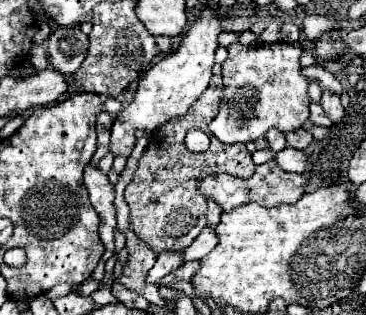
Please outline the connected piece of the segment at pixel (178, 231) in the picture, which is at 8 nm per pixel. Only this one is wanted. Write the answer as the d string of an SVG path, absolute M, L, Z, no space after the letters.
M214 75L210 82L211 84L205 89L205 93L189 107L187 115L171 119L169 123L165 123L163 127L155 129L149 135L149 145L147 145L143 157L139 159L139 165L137 165L137 171L135 171L133 179L131 179L131 183L125 189L125 201L129 203L129 209L131 209L133 231L147 245L151 245L151 249L157 255L161 251L165 251L165 249L169 249L169 251L183 251L185 247L189 247L193 243L193 239L207 225L207 199L203 199L203 193L197 189L199 177L203 177L203 175L215 175L215 173L229 173L229 175L235 175L235 177L251 177L255 173L255 165L251 161L251 153L247 151L245 145L223 145L223 143L219 143L211 135L211 145L203 153L191 153L185 147L185 133L189 129L201 129L201 131L209 133L209 123L219 113L219 103L221 103L221 95L223 95L222 76Z

